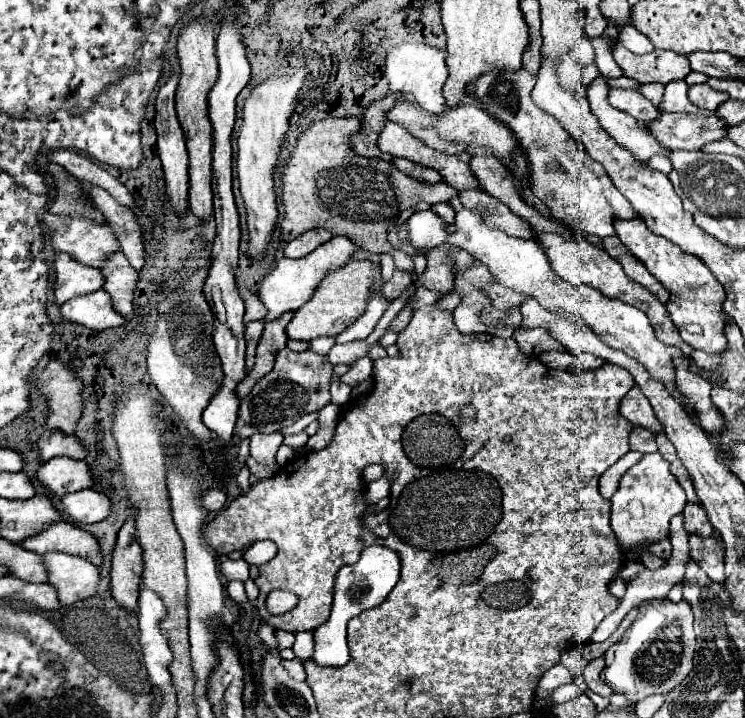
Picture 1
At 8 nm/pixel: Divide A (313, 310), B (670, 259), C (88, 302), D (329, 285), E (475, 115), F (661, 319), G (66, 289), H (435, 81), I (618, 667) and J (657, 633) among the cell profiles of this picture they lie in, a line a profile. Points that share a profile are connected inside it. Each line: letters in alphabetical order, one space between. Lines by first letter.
A D
B
C
E
F
G
H
I J

